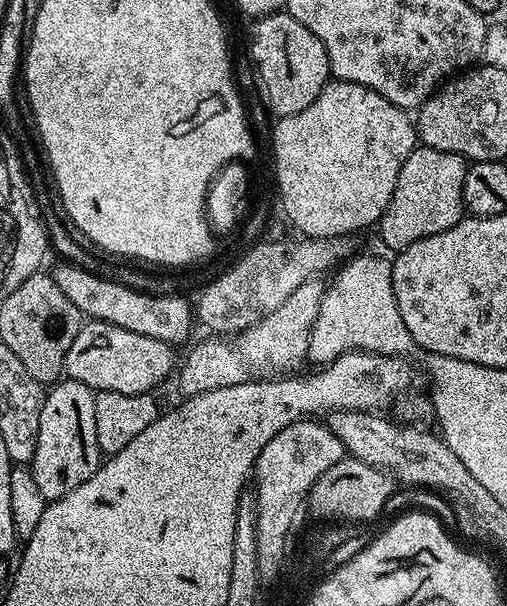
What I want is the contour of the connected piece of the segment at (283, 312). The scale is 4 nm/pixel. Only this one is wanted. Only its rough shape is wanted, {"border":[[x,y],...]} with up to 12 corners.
{"border":[[324,282],[182,354],[184,398],[295,371],[307,361]]}

